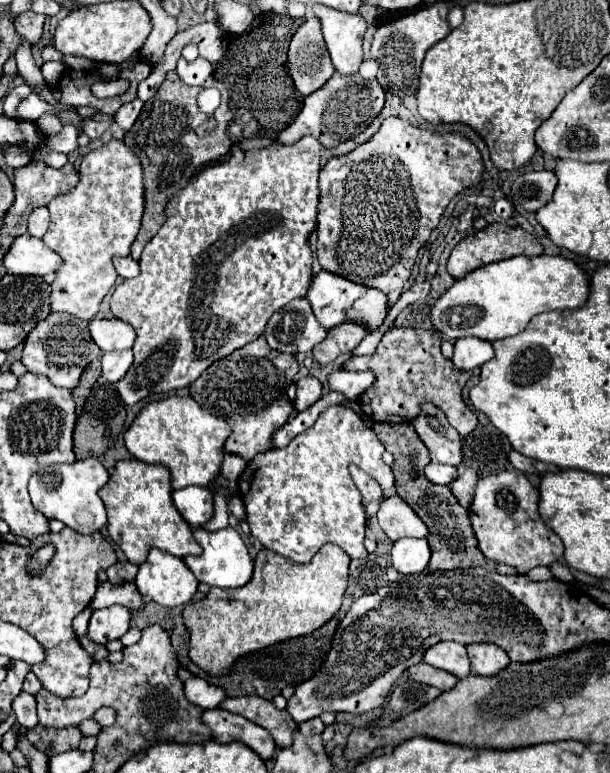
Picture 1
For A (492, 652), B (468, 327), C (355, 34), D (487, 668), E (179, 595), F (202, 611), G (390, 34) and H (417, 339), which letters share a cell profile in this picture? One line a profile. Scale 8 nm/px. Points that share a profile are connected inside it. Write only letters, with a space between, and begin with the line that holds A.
A D
B
C
E
F
G
H

